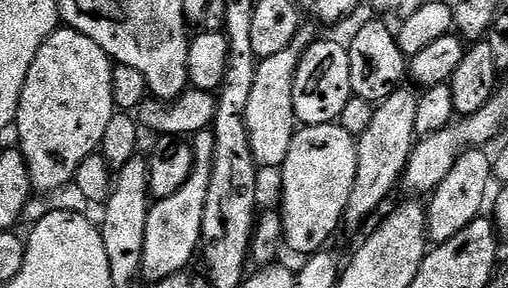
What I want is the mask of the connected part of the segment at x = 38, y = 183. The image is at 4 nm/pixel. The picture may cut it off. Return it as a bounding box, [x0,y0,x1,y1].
[16,25,116,193]

